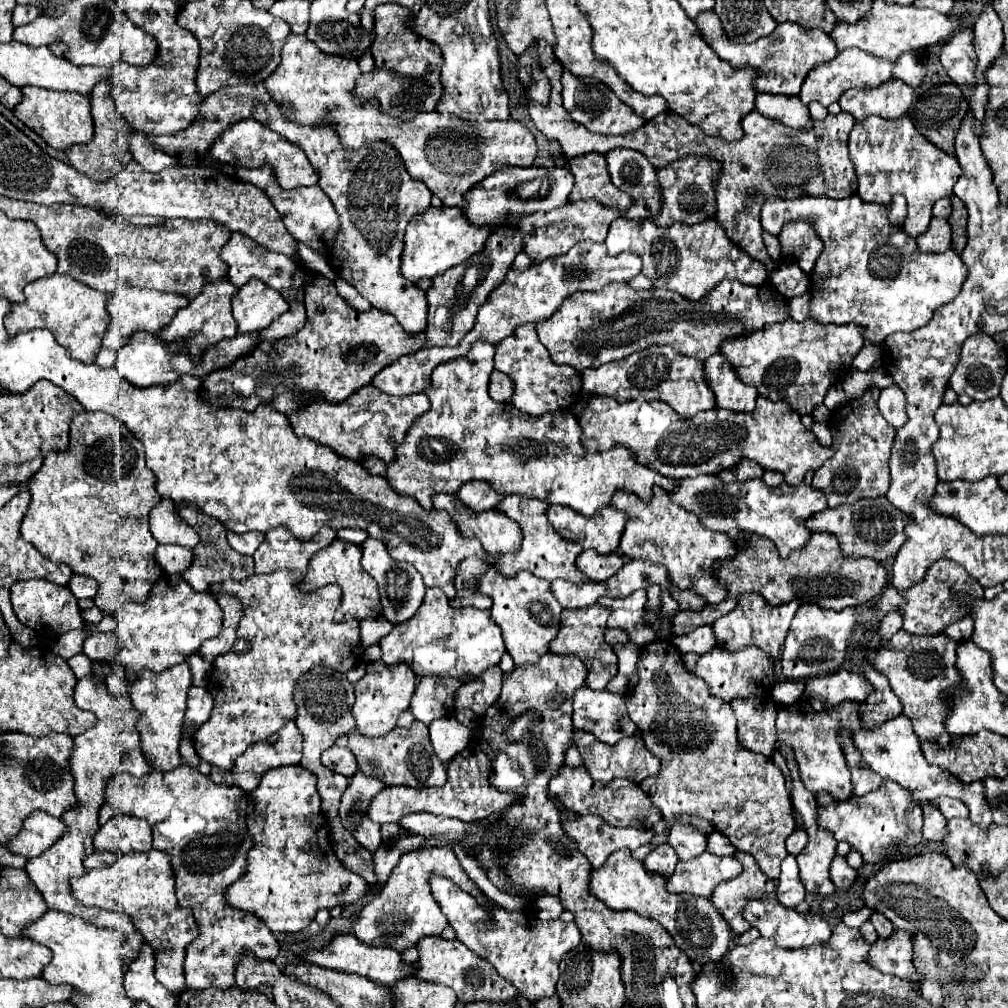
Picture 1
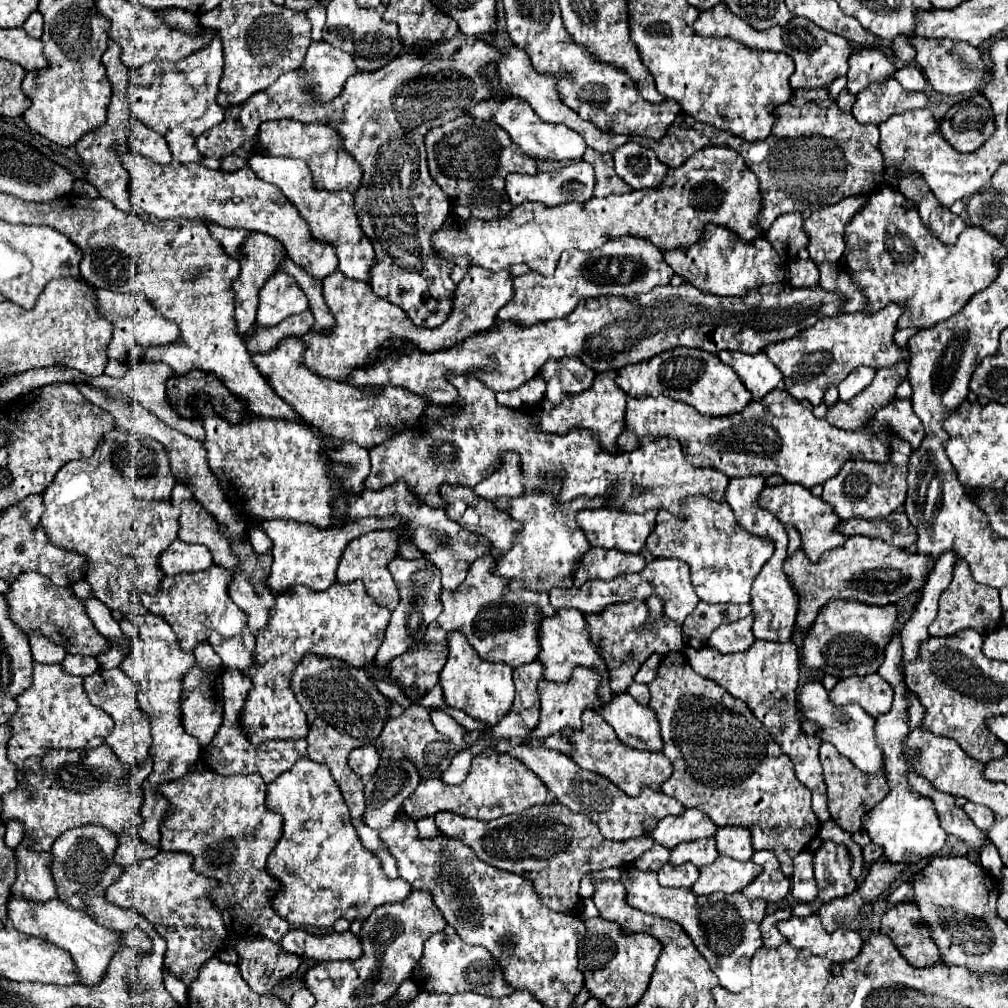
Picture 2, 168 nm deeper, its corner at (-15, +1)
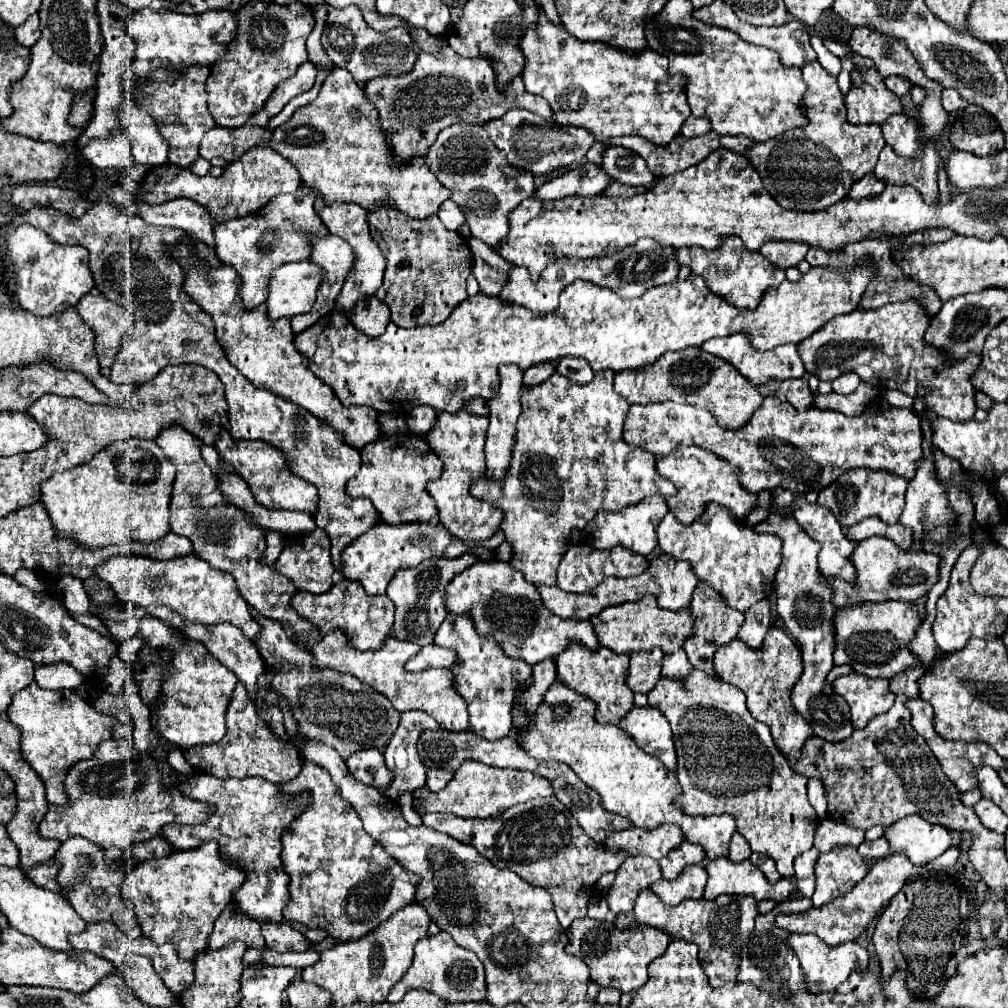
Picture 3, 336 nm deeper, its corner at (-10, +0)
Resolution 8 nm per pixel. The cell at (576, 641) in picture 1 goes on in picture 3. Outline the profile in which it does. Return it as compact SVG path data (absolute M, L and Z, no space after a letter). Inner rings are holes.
M642 597L642 601L626 605L612 605L610 609L604 609L598 617L592 617L590 623L594 625L600 645L612 649L614 653L626 653L626 655L636 651L650 651L654 647L660 647L664 653L674 653L692 633L690 609L680 609L680 611L662 609L656 605L654 597Z

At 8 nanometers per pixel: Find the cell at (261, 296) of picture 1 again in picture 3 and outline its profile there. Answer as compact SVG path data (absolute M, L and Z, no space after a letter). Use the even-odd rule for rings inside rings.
M310 261L286 263L274 269L266 297L268 317L278 321L282 317L290 319L294 315L308 313L316 301L320 273L322 271Z

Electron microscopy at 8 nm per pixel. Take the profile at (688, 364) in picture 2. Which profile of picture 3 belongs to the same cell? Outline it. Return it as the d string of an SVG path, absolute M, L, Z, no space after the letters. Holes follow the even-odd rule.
M686 347L682 351L668 351L652 365L642 369L626 369L626 373L616 373L614 391L620 393L626 401L648 405L660 401L688 403L696 407L704 407L714 413L718 425L726 429L738 429L748 423L754 409L762 403L764 397L774 395L780 399L788 399L796 409L808 409L812 405L812 393L804 379L788 379L788 381L768 381L766 385L752 385L746 381L728 361L714 357L700 347Z

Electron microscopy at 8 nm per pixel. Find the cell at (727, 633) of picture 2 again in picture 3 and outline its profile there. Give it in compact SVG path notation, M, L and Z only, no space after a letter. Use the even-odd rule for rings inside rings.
M758 601L758 605L752 605L748 609L746 621L742 623L742 629L738 629L736 639L744 641L752 649L758 649L758 645L762 645L762 639L770 627L772 627L770 605L768 605L768 601Z

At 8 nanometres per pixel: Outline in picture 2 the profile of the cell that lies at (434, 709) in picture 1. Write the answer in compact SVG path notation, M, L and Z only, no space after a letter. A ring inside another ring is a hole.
M451 632L447 636L447 644L449 644L449 658L441 672L445 702L453 708L467 712L469 716L473 716L475 720L487 726L497 724L505 716L505 712L511 710L513 704L513 692L515 692L513 668L507 664L485 662L461 632Z

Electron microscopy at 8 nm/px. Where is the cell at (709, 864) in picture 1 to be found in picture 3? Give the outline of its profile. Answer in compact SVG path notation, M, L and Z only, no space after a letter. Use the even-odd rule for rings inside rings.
M726 857L714 859L706 863L706 889L704 889L704 899L716 899L722 893L728 895L750 895L758 901L762 899L774 899L774 901L784 901L792 895L794 887L790 881L780 879L778 883L768 883L764 873L752 865L748 859L742 863L732 863Z

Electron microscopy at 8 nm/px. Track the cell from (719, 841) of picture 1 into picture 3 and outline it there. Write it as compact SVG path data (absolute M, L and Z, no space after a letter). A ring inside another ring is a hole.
M734 833L732 841L730 841L730 849L728 849L728 859L734 863L740 863L740 861L746 861L750 857L750 853L752 851L750 851L748 841L740 833Z

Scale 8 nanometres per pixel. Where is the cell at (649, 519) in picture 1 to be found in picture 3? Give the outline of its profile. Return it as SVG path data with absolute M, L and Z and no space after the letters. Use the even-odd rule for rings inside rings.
M706 505L704 513L690 525L680 525L680 521L666 513L656 529L658 547L678 559L684 559L692 565L698 581L718 589L726 605L746 611L750 605L762 601L768 593L768 581L774 581L776 569L780 565L782 541L776 535L754 533L754 527L748 527L744 521L732 519L722 505Z

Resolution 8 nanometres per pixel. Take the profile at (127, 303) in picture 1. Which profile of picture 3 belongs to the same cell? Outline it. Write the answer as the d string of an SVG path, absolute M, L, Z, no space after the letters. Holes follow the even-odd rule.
M86 293L78 305L76 305L80 317L94 329L96 333L96 357L100 367L112 367L120 345L122 345L122 337L126 333L126 329L130 329L130 325L134 325L134 315L128 309L122 309L118 303L108 301L102 293Z

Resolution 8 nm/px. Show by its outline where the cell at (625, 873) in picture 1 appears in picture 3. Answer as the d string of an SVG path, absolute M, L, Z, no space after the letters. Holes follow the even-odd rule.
M642 889L634 905L634 915L636 921L642 925L650 925L672 937L696 943L700 949L698 957L704 965L704 971L708 973L710 985L714 989L720 989L728 983L738 983L736 975L740 971L740 949L750 939L750 933L754 931L754 919L760 913L758 901L746 895L722 895L714 901L686 899L676 907L668 907L650 889Z

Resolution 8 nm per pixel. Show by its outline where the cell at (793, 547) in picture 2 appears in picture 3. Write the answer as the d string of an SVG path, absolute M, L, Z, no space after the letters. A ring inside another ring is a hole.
M770 513L770 517L754 527L758 533L772 533L782 539L782 565L778 567L776 577L776 597L778 597L778 615L782 617L788 633L798 641L804 659L804 673L792 689L792 705L796 711L810 723L814 735L826 741L844 741L852 735L854 727L850 721L848 703L832 691L832 685L826 683L828 671L834 667L834 627L832 617L836 607L830 603L830 587L820 583L820 571L816 555L820 545L814 543L806 531L796 523L794 517L780 517Z

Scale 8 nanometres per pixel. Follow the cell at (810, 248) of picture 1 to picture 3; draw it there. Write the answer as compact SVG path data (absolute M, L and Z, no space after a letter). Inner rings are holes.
M870 173L852 185L848 197L876 197L878 193L882 193L884 187L886 187L886 183L880 181L874 173Z

